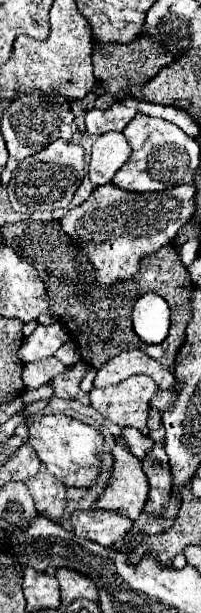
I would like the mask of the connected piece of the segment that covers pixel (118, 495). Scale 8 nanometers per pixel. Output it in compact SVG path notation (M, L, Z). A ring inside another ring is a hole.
M115 445L111 453L115 457L115 469L109 487L97 501L97 509L119 511L135 521L149 497L149 481L143 471L143 461L133 457L125 445Z

